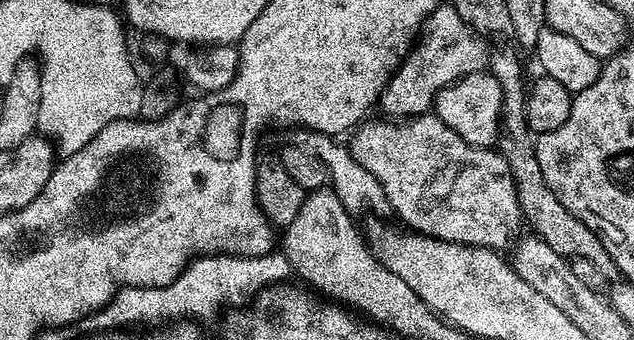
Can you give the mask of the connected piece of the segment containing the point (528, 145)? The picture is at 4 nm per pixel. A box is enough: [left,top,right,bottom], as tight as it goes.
[488,48,615,277]

